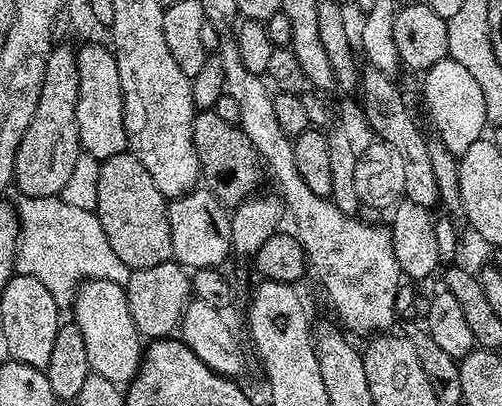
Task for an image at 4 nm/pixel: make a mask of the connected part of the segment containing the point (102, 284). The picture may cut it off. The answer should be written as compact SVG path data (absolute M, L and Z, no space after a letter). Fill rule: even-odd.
M85 280L76 289L71 305L72 323L79 326L83 342L87 346L87 362L90 369L103 378L125 386L141 365L143 337L131 318L131 306L127 306L127 294L124 287L106 280Z

